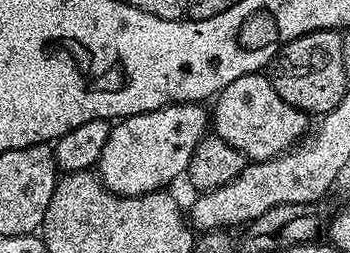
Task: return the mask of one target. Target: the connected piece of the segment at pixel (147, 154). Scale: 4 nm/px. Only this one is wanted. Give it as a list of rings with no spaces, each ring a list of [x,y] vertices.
[[[199,103],[167,105],[164,109],[116,120],[112,124],[109,140],[101,151],[97,166],[97,176],[105,188],[122,197],[136,197],[166,190],[170,181],[175,181],[178,177],[180,180],[187,172],[189,159],[193,157],[197,143],[209,129],[209,113],[203,108],[204,106]]]

